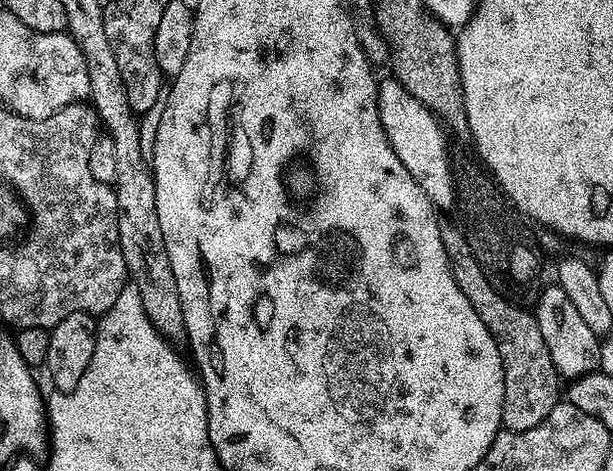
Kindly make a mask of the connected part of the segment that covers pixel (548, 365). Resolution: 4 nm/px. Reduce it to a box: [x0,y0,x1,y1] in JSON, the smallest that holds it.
[441,223,562,433]

